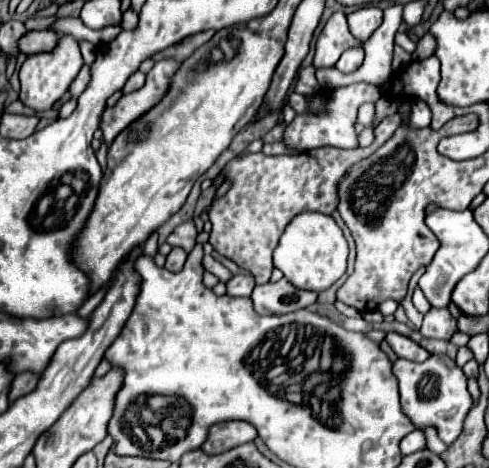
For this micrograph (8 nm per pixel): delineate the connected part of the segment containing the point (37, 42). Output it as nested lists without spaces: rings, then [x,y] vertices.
[[[41,30],[41,32],[29,32],[19,40],[19,50],[25,54],[39,54],[39,52],[51,52],[57,46],[57,34],[51,30]]]

